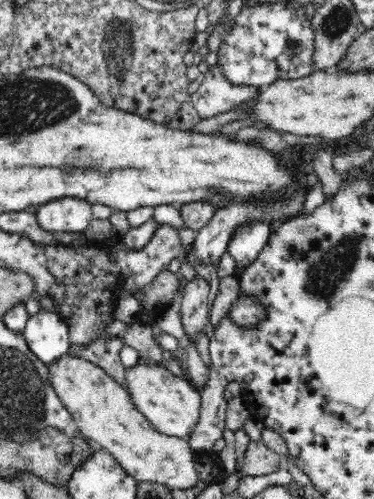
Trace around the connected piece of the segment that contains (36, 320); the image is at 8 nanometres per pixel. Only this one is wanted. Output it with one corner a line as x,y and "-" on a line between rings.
45,306
29,317
23,336
29,349
46,365
68,353
70,348
68,323

